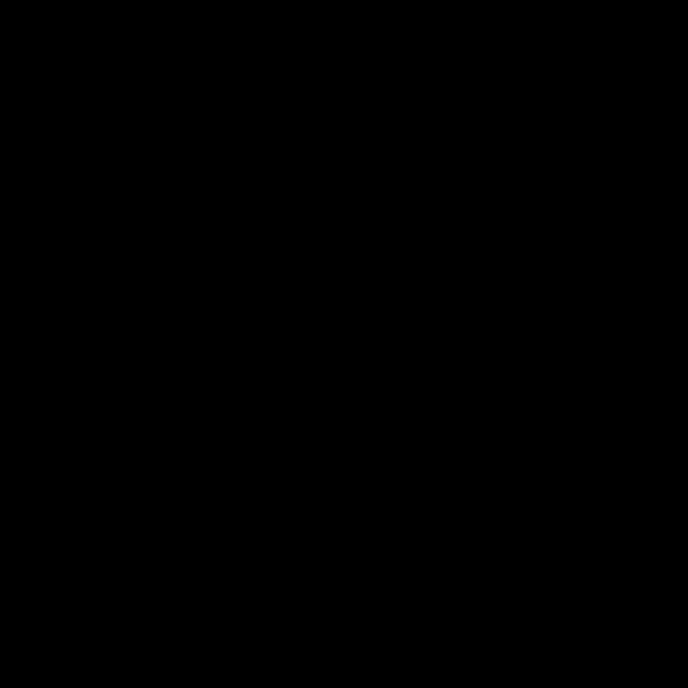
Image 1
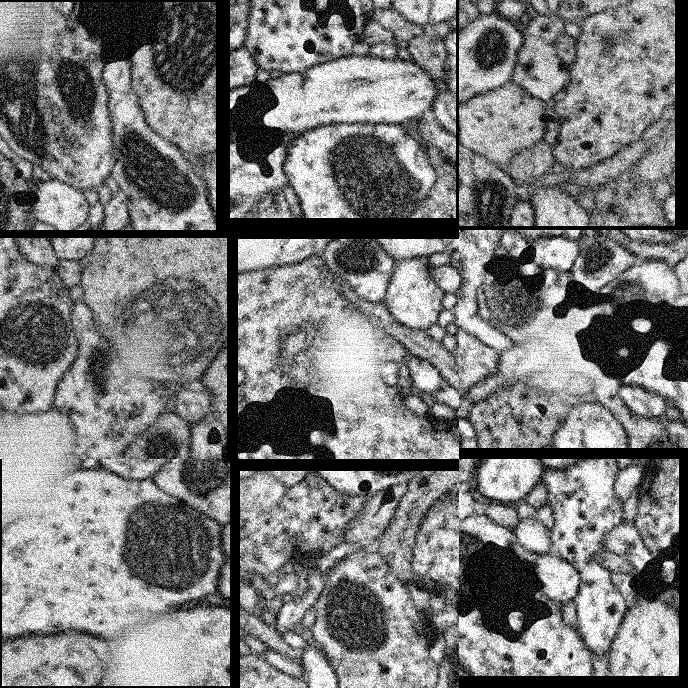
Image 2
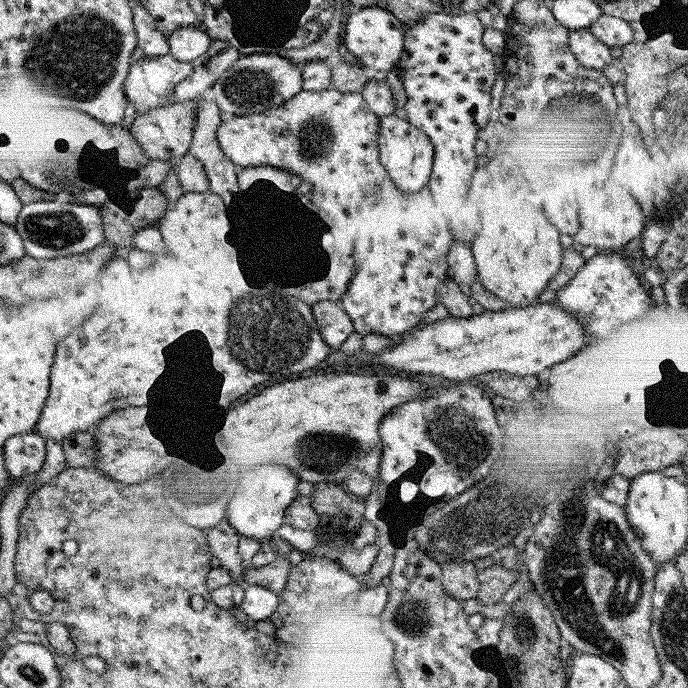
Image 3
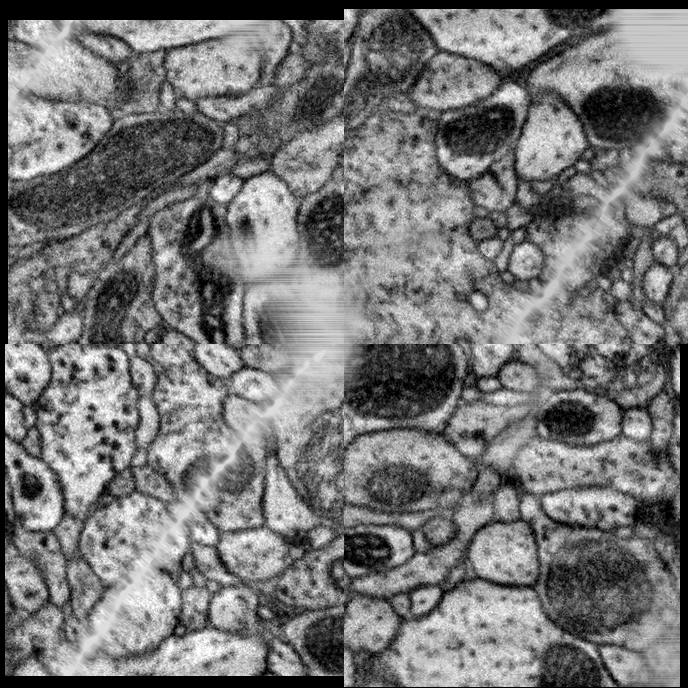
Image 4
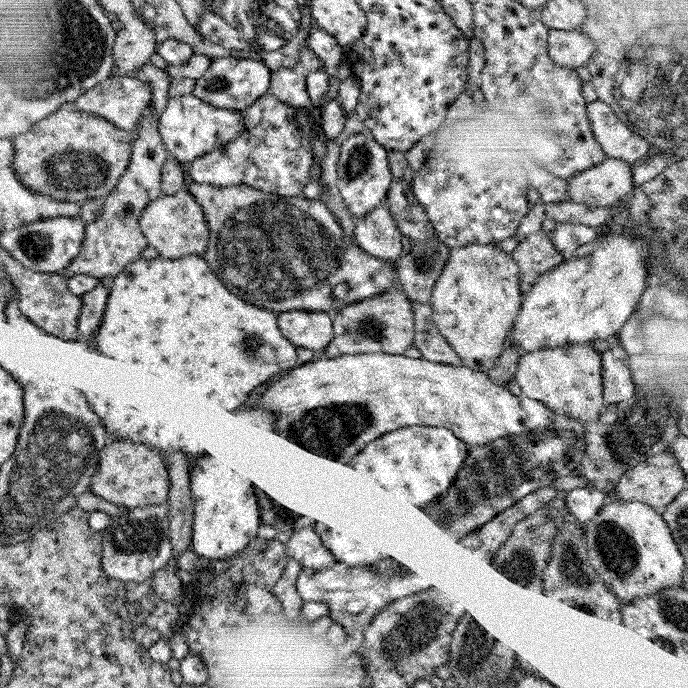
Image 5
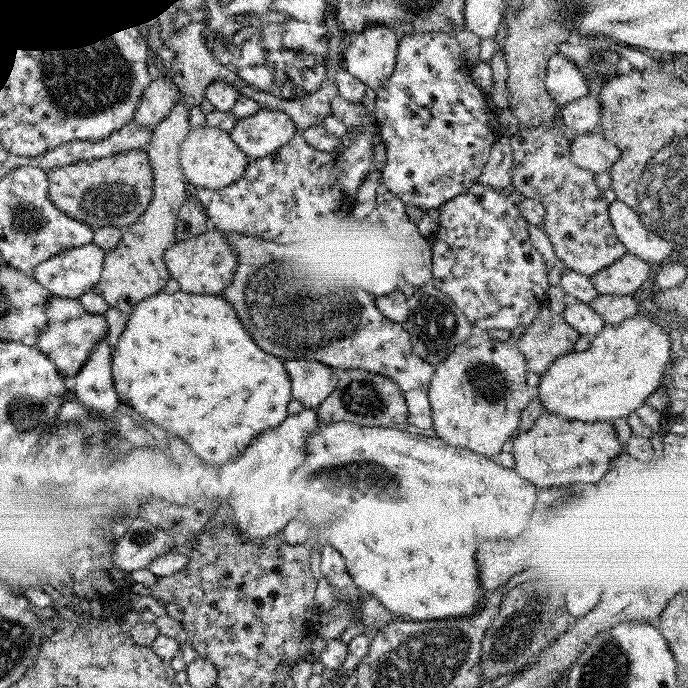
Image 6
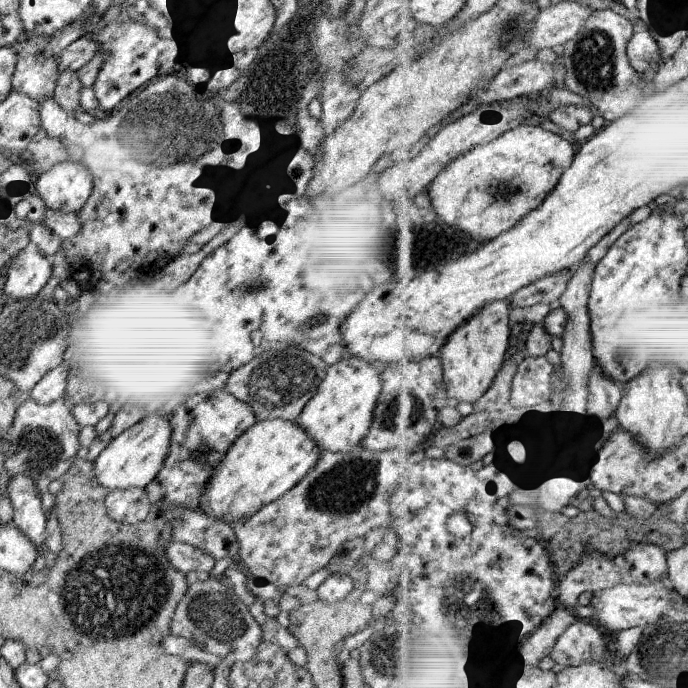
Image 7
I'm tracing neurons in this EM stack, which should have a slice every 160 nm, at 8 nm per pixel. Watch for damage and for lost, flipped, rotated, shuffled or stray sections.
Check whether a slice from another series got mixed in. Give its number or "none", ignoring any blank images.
7

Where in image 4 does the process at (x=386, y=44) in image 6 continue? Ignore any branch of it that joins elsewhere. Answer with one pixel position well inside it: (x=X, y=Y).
(x=22, y=368)

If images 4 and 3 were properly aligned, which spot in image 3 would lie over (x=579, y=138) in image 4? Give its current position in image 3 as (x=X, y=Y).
(x=299, y=476)

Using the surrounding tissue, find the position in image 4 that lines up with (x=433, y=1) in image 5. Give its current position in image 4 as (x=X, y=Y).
(x=117, y=354)

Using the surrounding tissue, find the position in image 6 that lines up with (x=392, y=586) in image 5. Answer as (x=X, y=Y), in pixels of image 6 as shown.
(x=408, y=616)

